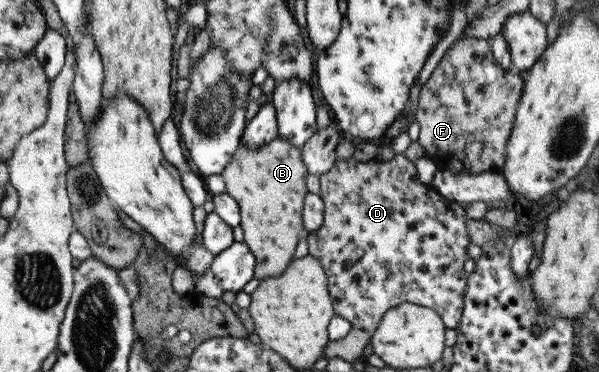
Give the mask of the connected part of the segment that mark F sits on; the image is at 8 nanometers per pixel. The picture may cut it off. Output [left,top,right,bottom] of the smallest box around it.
[415,35,524,174]

